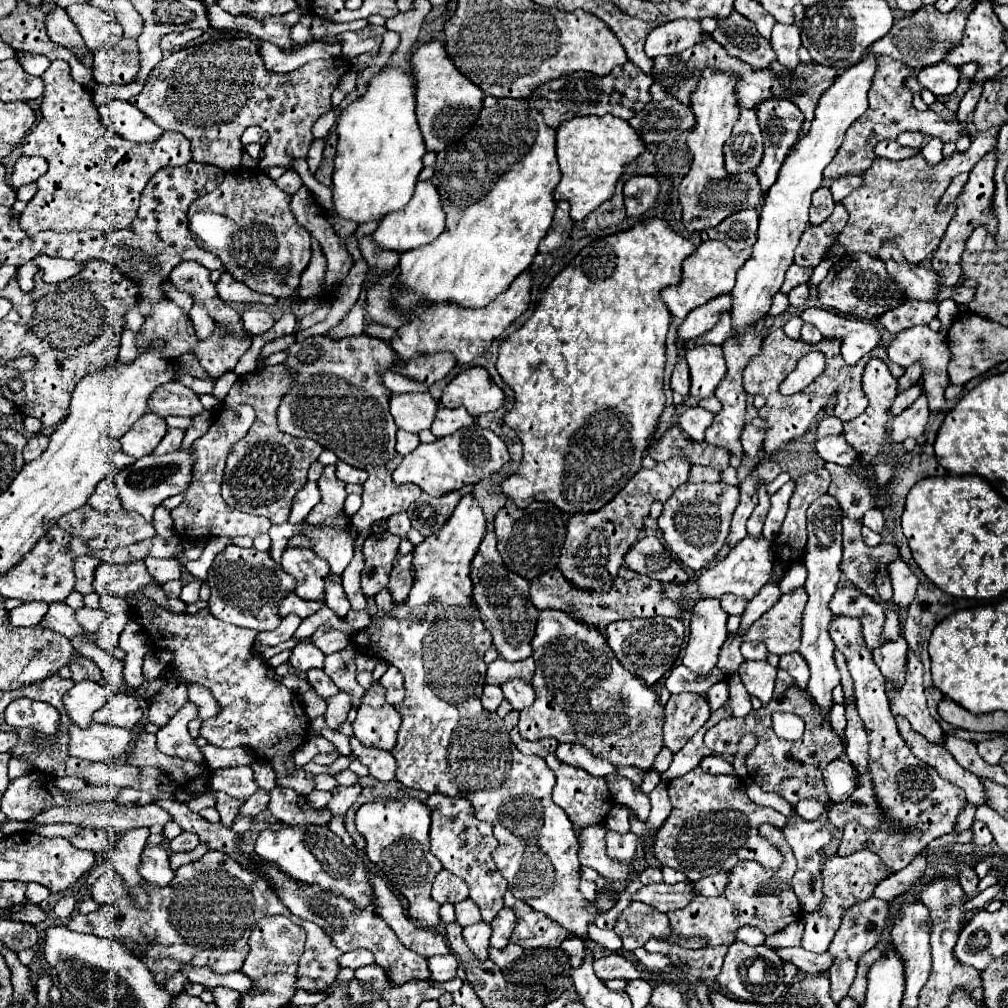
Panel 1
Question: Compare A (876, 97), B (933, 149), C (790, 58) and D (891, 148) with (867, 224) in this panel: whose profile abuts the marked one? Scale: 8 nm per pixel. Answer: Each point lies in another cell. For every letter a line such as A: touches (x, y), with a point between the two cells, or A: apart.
A: touches (869, 167)
B: touches (928, 163)
C: apart
D: touches (896, 160)

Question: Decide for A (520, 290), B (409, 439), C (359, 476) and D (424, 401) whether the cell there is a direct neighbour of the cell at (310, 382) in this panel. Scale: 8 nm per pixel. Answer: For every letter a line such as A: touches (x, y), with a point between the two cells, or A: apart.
A: touches (394, 351)
B: touches (395, 445)
C: touches (356, 467)
D: touches (390, 411)

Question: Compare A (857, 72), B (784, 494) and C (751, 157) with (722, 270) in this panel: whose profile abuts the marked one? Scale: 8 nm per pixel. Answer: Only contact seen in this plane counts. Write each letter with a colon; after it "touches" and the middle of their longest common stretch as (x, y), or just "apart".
A: touches (739, 269)
B: apart
C: apart

